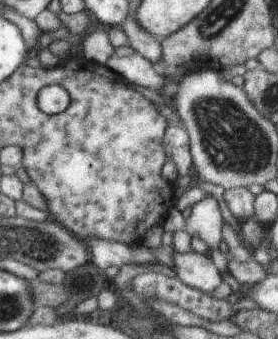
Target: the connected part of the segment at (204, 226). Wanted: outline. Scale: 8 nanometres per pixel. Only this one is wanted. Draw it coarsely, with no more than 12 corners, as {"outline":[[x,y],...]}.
{"outline":[[210,195],[192,207],[185,231],[208,245],[209,256],[237,293],[240,283],[229,273],[221,253],[221,207]]}

